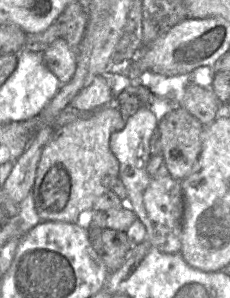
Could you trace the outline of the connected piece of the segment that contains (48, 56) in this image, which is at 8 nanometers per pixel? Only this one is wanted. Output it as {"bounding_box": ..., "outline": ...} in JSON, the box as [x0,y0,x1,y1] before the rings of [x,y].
{"bounding_box":[42,37,77,85],"outline":[[[61,37],[52,42],[42,52],[42,56],[45,65],[63,85],[72,80],[77,68],[77,52],[64,38]]]}

